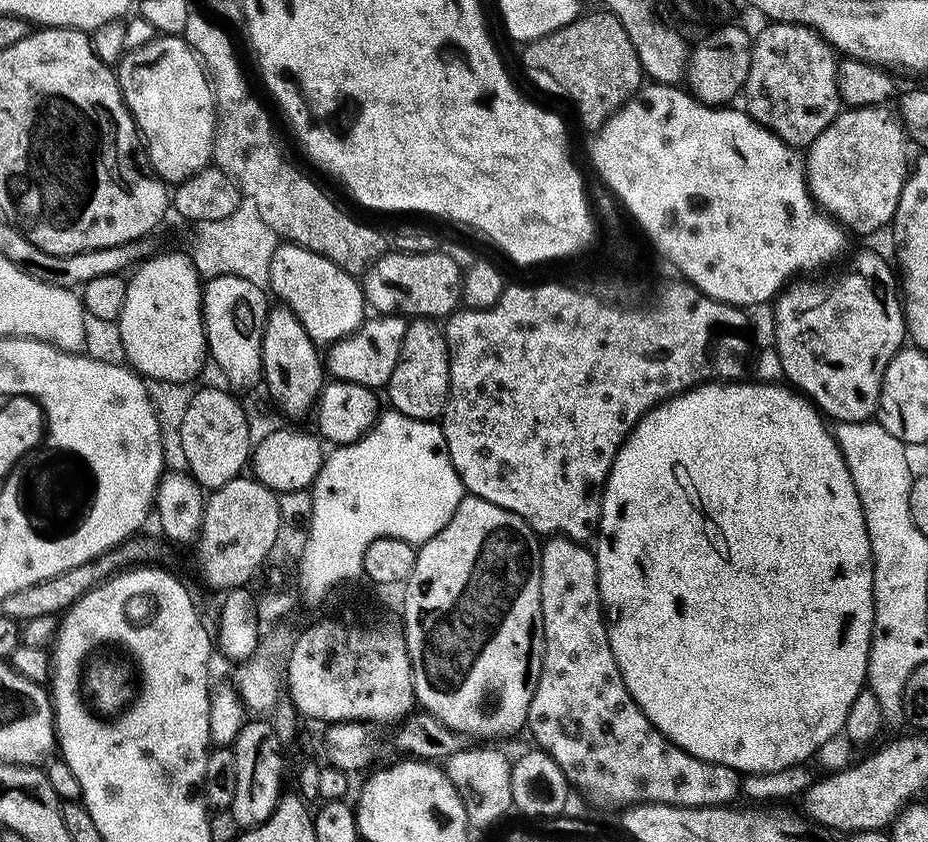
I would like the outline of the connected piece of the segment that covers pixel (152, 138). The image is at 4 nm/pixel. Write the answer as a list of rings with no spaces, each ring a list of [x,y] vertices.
[[[160,34],[146,46],[125,51],[118,61],[115,74],[124,101],[146,143],[149,163],[161,180],[175,186],[198,170],[209,167],[212,160],[212,143],[216,137],[216,98],[212,94],[208,73],[198,53],[185,42],[183,35]]]

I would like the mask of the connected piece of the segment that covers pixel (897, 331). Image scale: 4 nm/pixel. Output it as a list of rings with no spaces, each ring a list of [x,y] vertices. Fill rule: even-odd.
[[[860,252],[837,280],[827,284],[824,280],[808,280],[812,278],[793,279],[771,305],[772,320],[776,323],[772,336],[782,362],[783,379],[807,396],[825,417],[833,416],[833,421],[862,422],[875,417],[882,374],[890,358],[905,347],[904,309],[890,264],[889,268],[878,253]]]

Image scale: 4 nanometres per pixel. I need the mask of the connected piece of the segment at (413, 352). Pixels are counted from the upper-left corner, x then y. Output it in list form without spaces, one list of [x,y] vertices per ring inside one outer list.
[[[416,318],[409,323],[406,334],[402,338],[402,350],[398,354],[398,362],[394,366],[394,374],[390,374],[386,385],[388,400],[393,409],[415,420],[436,422],[444,415],[444,405],[448,403],[448,344],[444,340],[443,331],[436,328],[431,319]]]

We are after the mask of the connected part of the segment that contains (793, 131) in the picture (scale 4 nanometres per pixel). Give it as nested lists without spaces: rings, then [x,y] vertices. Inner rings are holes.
[[[783,22],[765,25],[752,41],[750,74],[742,93],[743,107],[753,120],[770,129],[785,144],[810,145],[842,111],[836,81],[837,53],[813,28]]]

